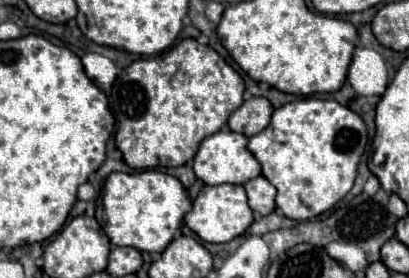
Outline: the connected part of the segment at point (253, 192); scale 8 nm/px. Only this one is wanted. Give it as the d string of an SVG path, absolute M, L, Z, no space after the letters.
M264 176L248 180L244 184L244 188L246 188L246 194L248 194L248 204L250 204L250 208L256 216L266 216L266 214L274 212L276 188Z

